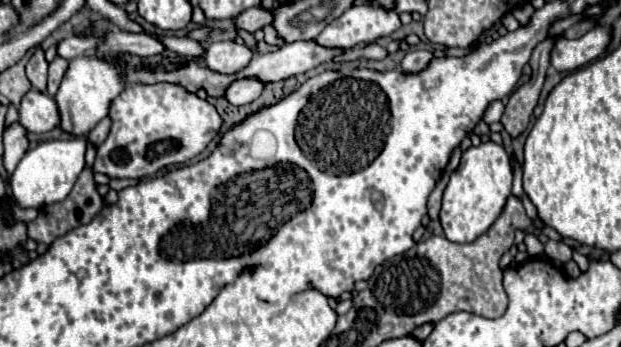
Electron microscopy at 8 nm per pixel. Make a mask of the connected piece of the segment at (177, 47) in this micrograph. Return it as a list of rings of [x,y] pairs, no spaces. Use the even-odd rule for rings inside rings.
[[[151,34],[151,36],[177,54],[193,54],[195,58],[203,58],[203,46],[197,40],[177,38],[177,36],[157,36],[157,34]]]

